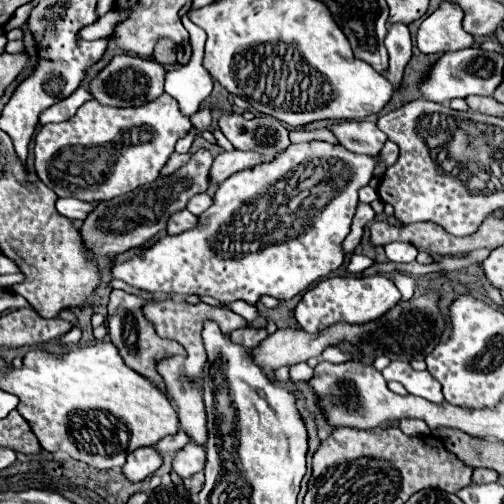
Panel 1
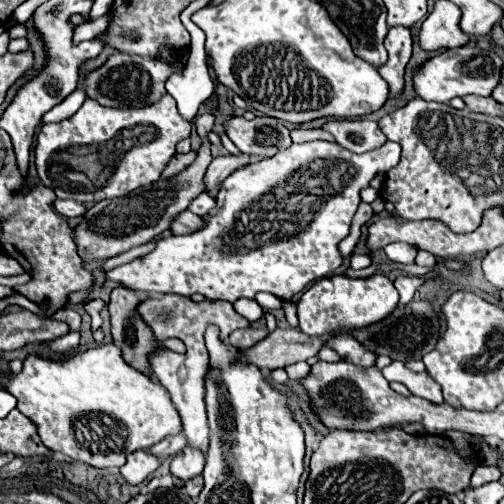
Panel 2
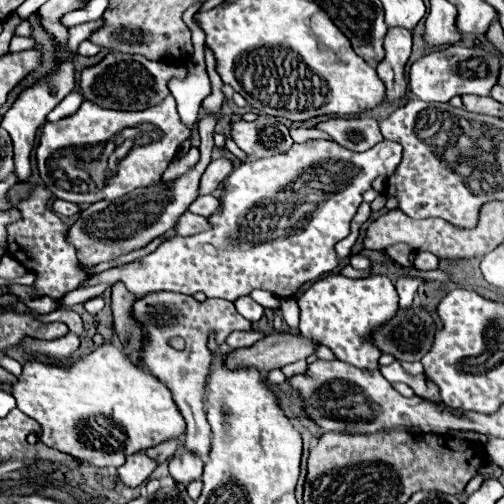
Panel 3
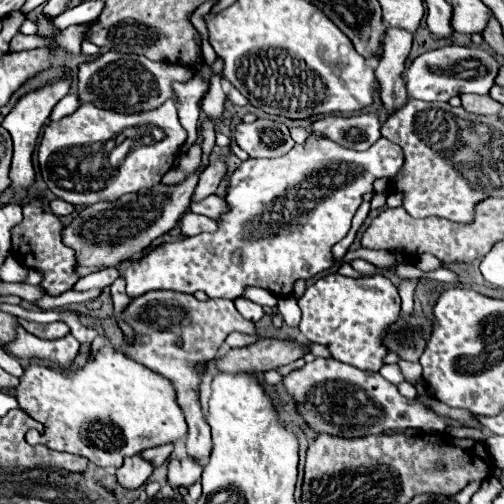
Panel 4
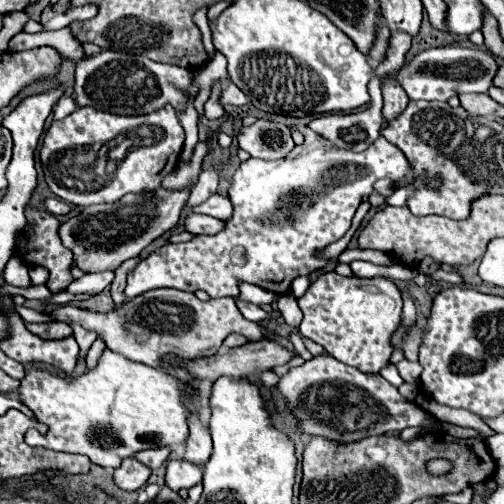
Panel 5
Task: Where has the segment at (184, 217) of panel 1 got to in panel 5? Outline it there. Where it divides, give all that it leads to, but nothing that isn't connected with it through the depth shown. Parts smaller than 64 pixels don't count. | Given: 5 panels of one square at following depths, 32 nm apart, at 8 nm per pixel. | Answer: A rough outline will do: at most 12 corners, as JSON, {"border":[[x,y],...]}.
{"border":[[188,212],[184,230],[216,234],[222,220]]}

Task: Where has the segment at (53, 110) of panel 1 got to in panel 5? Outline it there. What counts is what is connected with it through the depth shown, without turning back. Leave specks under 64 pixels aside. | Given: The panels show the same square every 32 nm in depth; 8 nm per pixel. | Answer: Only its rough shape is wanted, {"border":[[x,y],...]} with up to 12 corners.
{"border":[[74,96],[60,98],[52,118],[62,120],[72,114],[78,104]]}

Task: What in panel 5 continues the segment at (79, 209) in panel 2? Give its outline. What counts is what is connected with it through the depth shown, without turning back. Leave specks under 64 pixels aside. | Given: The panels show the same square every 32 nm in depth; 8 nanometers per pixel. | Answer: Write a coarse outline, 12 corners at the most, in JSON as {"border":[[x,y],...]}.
{"border":[[50,198],[44,202],[52,214],[68,214],[72,206],[60,200]]}

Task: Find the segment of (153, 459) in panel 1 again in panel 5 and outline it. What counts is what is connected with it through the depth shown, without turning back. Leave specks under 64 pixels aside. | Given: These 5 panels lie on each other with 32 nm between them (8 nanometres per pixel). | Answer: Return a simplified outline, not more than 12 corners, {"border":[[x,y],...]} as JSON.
{"border":[[136,458],[116,468],[114,482],[134,492],[148,482],[152,470]]}

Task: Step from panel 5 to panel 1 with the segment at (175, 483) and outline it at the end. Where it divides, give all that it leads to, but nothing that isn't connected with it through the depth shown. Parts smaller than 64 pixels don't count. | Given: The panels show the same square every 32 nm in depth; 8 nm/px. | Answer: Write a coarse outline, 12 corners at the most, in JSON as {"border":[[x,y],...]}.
{"border":[[190,442],[176,452],[172,470],[178,476],[200,472],[204,446]]}

